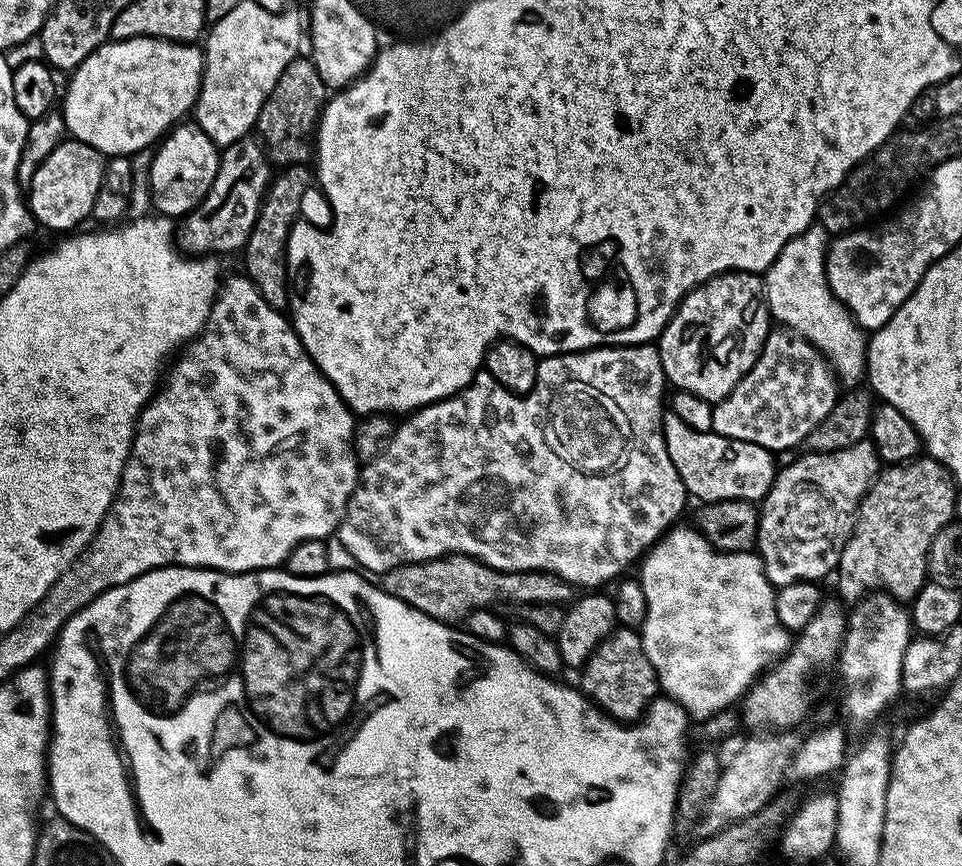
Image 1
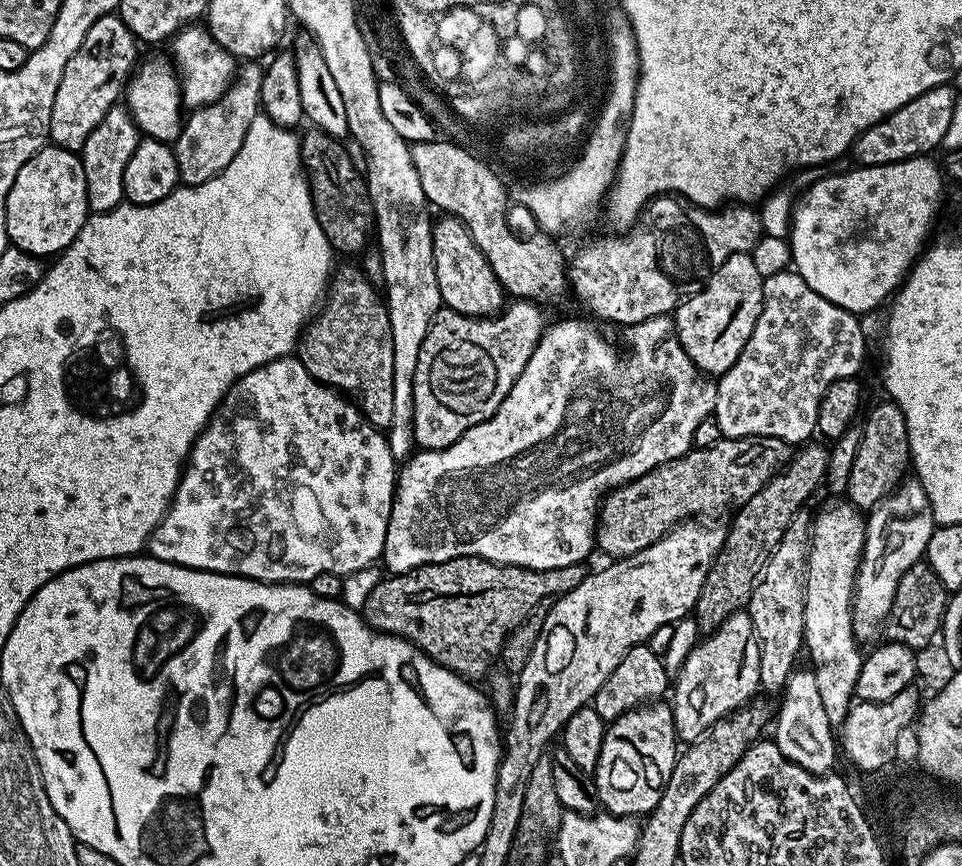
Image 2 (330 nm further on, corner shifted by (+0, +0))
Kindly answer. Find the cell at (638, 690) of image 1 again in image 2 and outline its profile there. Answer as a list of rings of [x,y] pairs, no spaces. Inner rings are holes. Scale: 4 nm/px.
[[[645,702],[605,727],[594,773],[599,807],[612,816],[647,817],[658,806],[676,765],[678,737],[672,709],[664,702]]]

